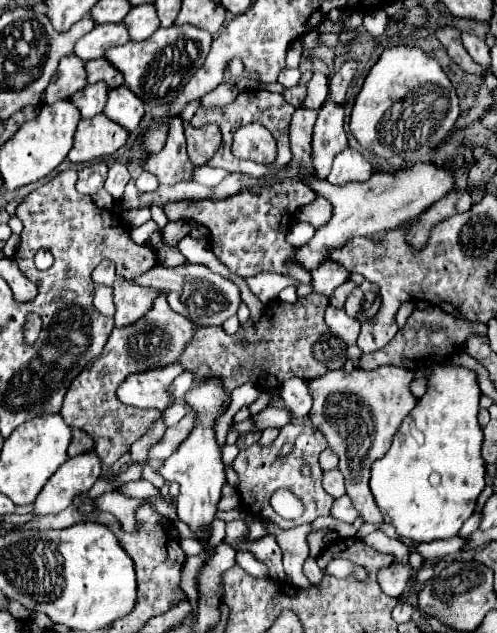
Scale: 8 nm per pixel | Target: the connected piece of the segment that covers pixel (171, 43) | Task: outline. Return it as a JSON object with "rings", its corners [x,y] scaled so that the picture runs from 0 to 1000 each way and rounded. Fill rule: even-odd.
{"rings":[[[344,41],[320,44],[304,60],[288,66],[256,66],[247,73],[231,73],[215,79],[211,92],[239,111],[252,123],[260,142],[288,158],[296,167],[344,167],[352,161],[364,139],[380,130],[384,117],[408,104],[408,92],[416,92],[429,57],[392,41]]]}

